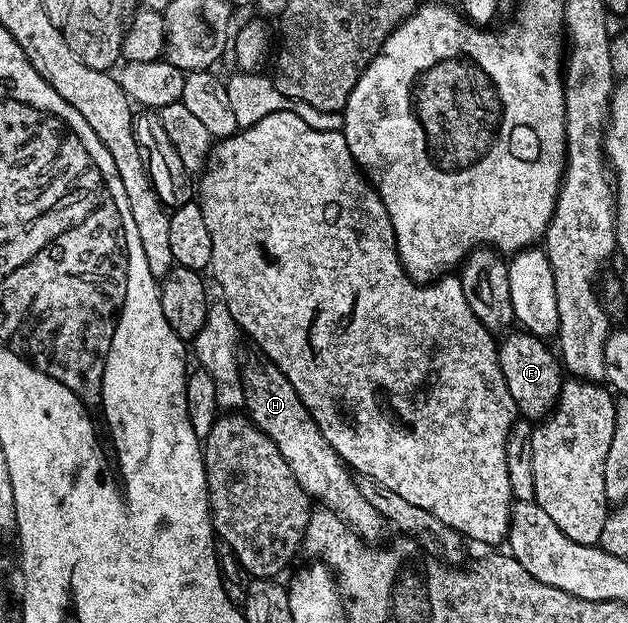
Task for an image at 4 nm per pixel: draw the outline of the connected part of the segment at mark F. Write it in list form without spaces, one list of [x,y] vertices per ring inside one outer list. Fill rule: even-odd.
[[[525,330],[509,331],[498,344],[500,373],[504,375],[517,413],[533,422],[543,420],[556,407],[556,399],[560,397],[560,388],[566,379],[557,353],[544,344],[547,343],[541,337]]]

